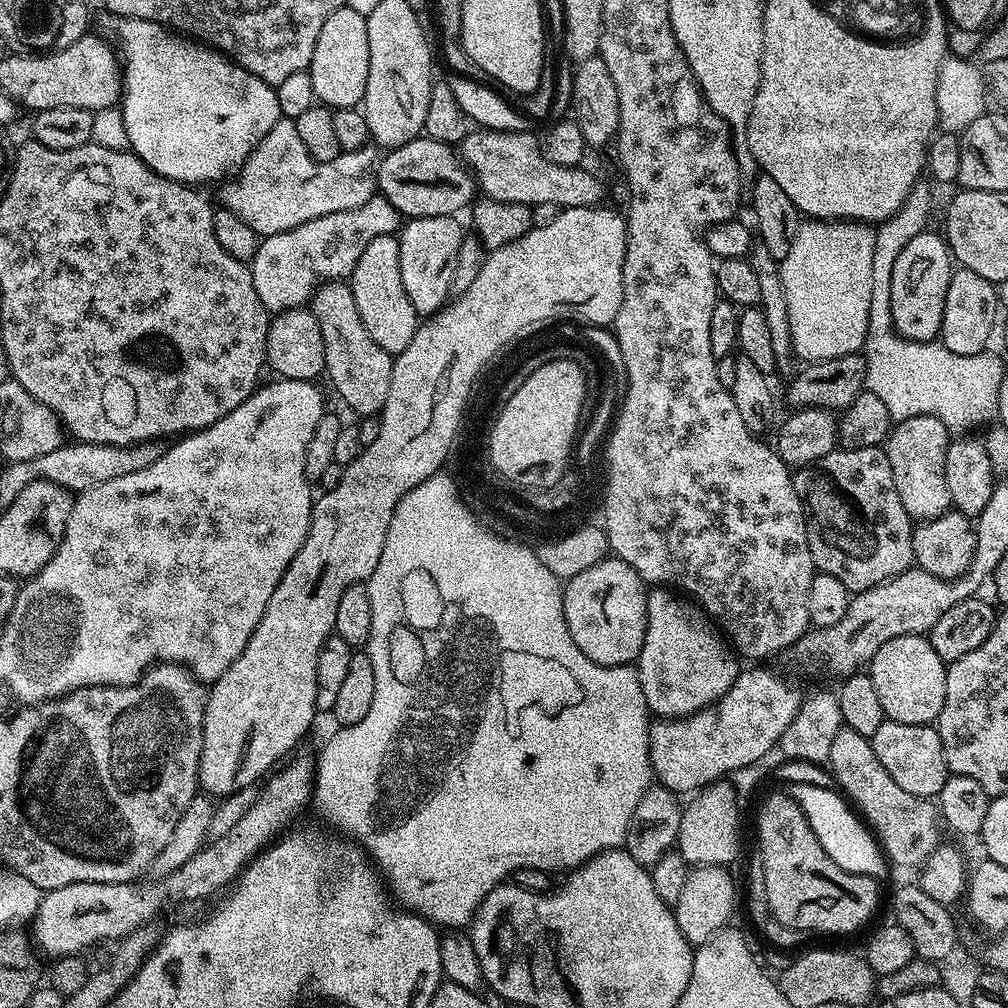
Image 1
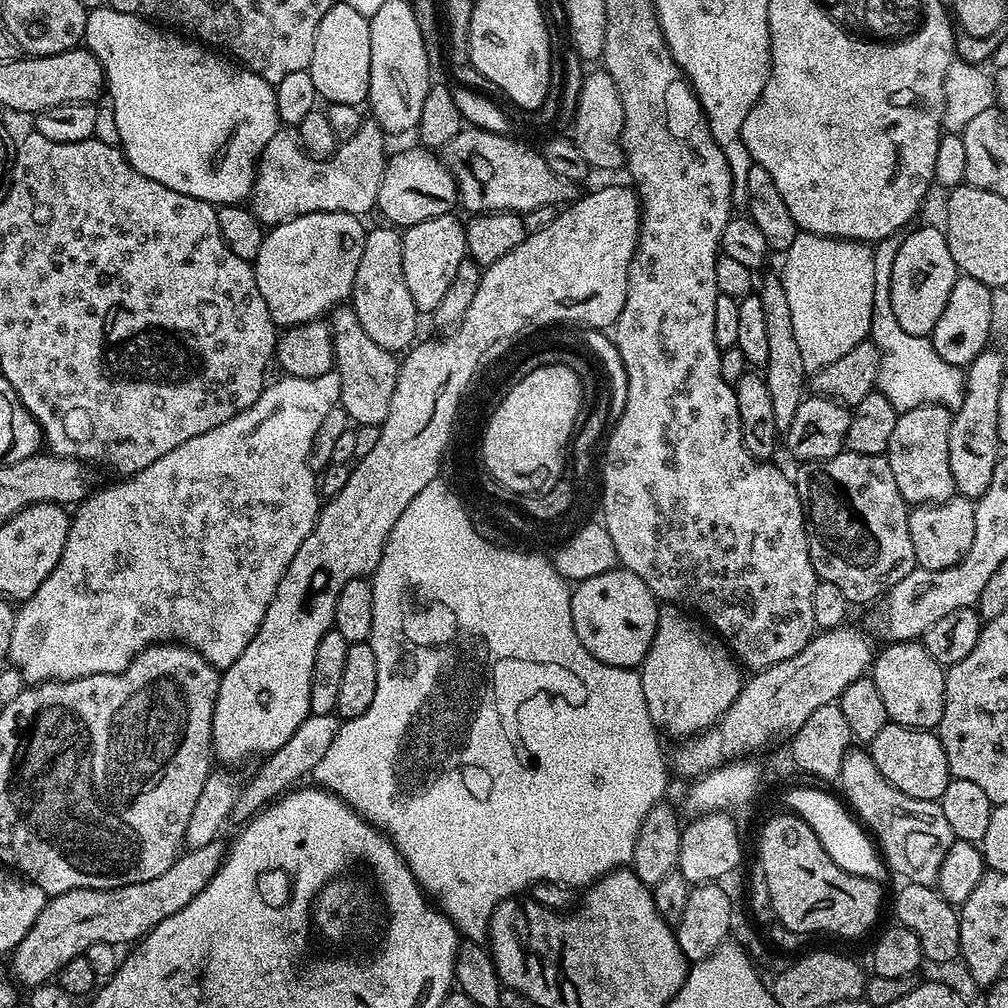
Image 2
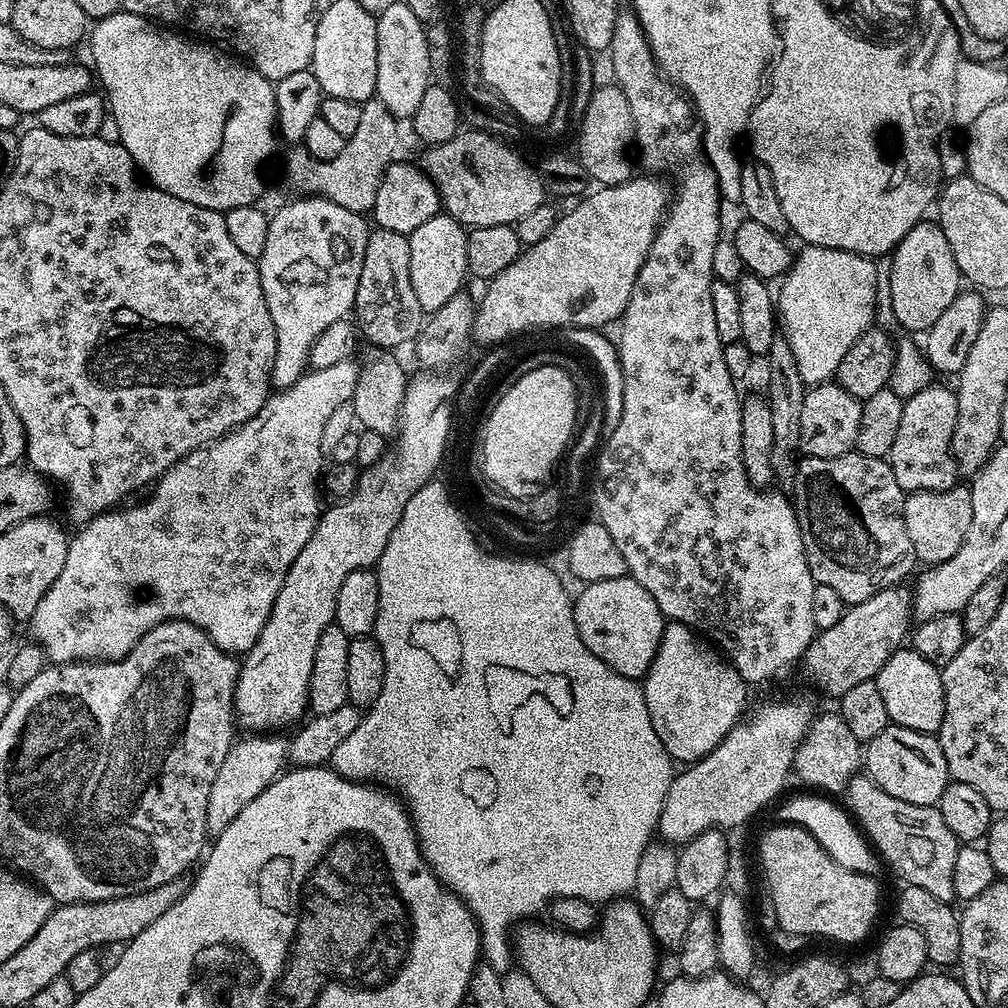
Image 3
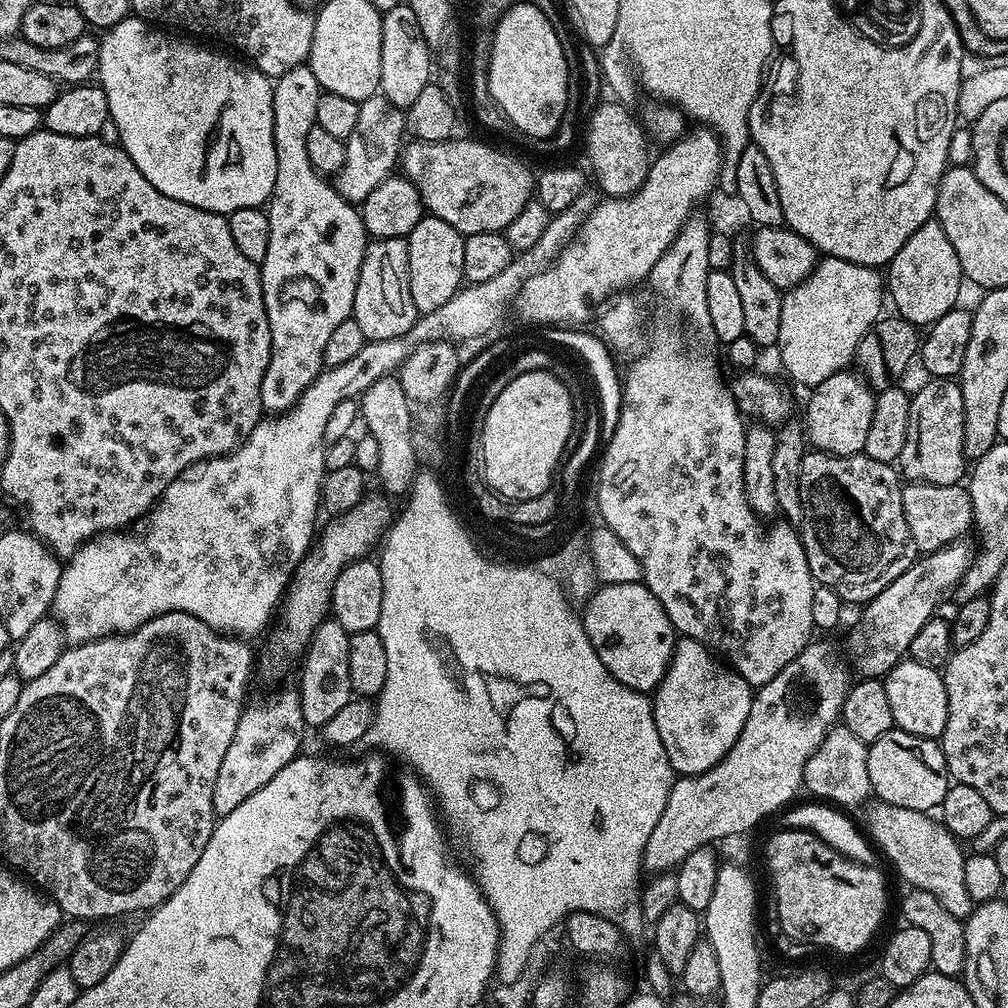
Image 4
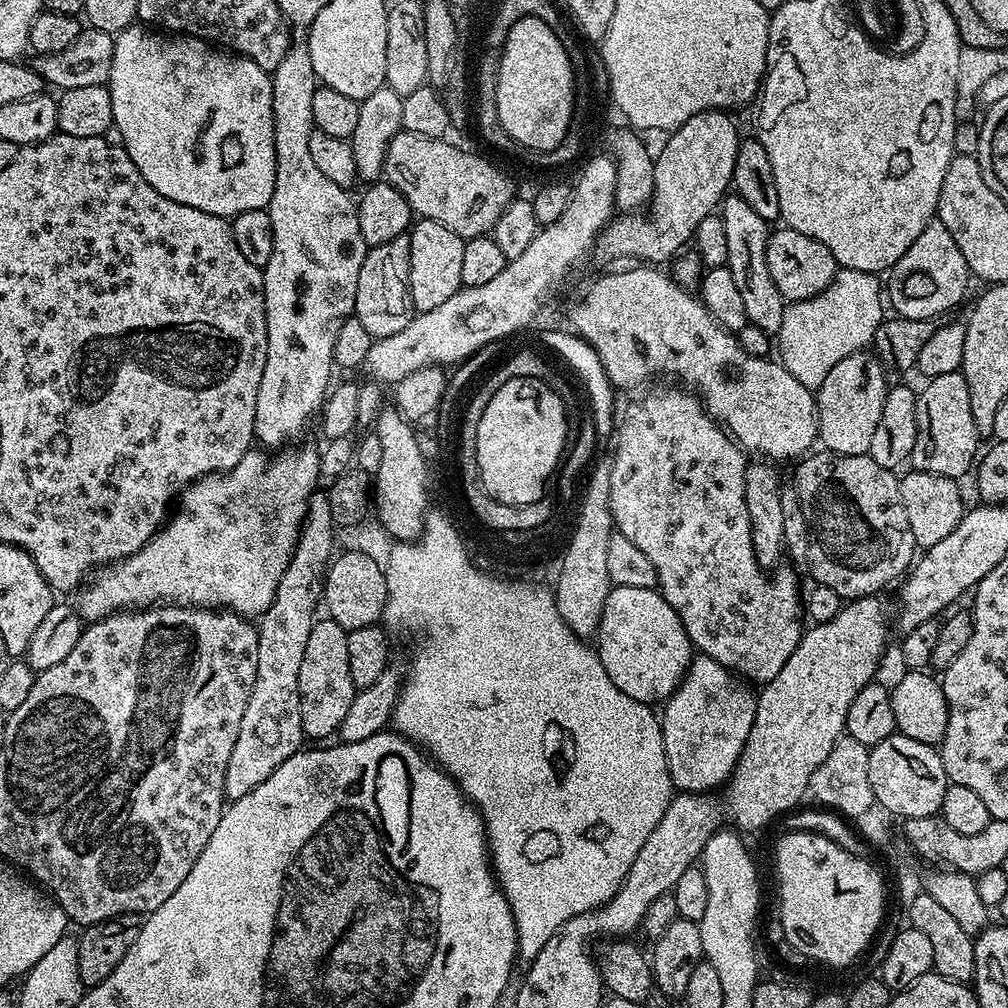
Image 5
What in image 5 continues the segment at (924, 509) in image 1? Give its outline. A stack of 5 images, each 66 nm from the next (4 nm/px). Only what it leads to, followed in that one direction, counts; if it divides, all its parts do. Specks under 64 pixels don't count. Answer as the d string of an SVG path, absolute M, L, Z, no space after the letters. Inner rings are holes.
M951 372L950 374L938 374L927 381L923 389L919 389L916 398L916 413L918 414L918 438L914 438L914 450L912 451L911 467L917 472L929 472L930 474L942 474L946 478L959 481L973 471L978 460L976 443L982 440L980 431L974 426L974 413L970 410L970 390L966 387L966 378L963 372Z

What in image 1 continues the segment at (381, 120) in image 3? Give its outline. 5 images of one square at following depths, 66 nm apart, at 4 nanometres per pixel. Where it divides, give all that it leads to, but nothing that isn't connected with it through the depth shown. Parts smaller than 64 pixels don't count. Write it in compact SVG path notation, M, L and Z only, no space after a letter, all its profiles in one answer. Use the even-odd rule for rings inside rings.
M281 118L274 126L274 130L270 130L270 134L266 134L266 138L258 142L258 146L246 158L240 171L235 173L234 179L221 187L225 188L220 192L219 203L234 214L238 214L238 218L242 218L242 222L246 222L246 226L250 226L250 230L254 230L260 238L294 230L294 226L302 226L302 222L310 222L326 214L361 208L378 192L376 183L378 152L376 156L375 151L377 152L375 147L365 146L353 152L341 151L340 156L330 162L318 162L306 150L306 146L302 146L302 138L298 138L295 119Z

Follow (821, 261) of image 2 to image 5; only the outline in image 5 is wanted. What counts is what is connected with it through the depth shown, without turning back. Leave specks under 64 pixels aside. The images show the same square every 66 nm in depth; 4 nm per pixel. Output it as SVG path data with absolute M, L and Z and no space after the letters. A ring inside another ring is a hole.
M840 268L830 286L822 290L822 294L809 300L797 300L785 307L782 326L778 333L779 363L783 364L786 370L790 370L790 374L794 374L794 378L798 378L802 386L813 390L820 388L822 381L826 379L826 374L830 374L830 370L834 370L834 366L838 366L842 358L850 358L850 354L865 351L875 341L878 326L884 319L886 319L886 300L882 295L881 277L874 272Z

